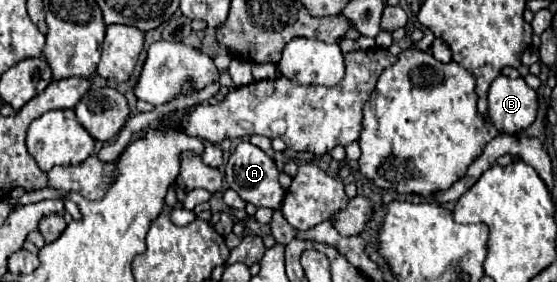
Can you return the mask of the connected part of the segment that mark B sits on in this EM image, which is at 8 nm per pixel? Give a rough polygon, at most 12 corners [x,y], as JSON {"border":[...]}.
{"border":[[497,76],[489,116],[503,134],[529,128],[537,94],[523,78]]}

